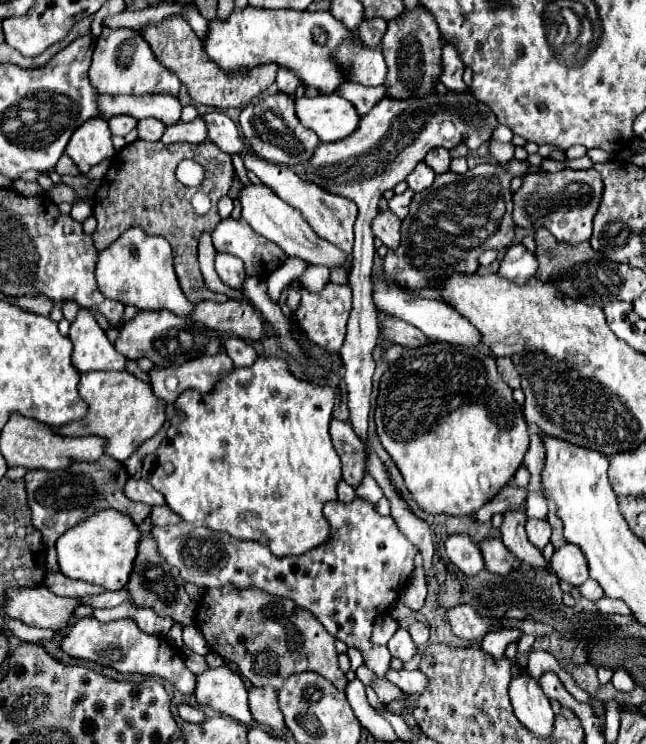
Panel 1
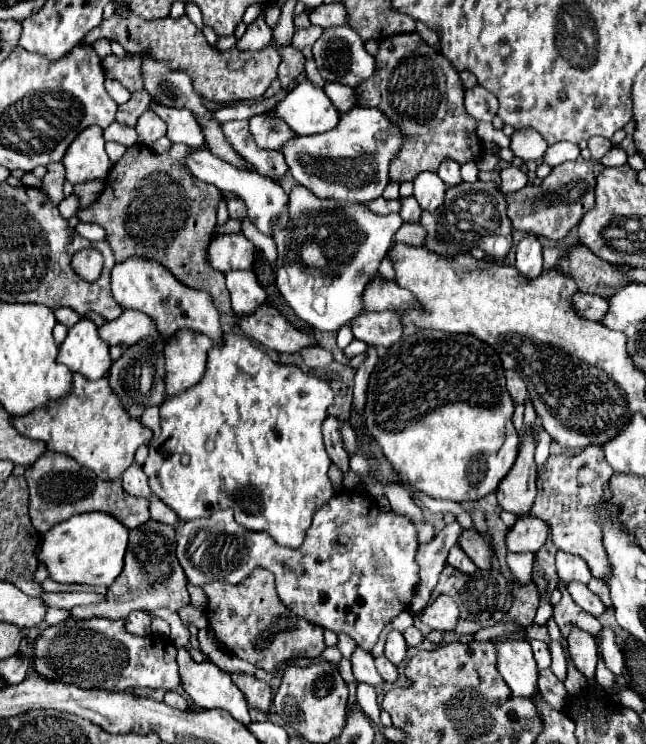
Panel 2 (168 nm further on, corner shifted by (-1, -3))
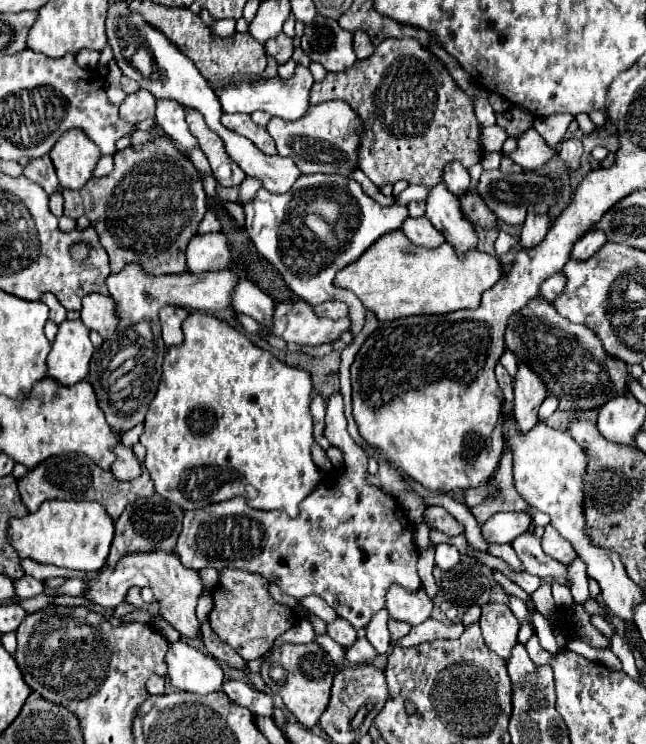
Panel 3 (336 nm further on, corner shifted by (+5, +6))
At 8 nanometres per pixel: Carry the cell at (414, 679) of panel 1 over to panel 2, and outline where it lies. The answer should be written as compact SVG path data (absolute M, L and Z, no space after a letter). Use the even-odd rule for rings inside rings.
M376 657L376 669L378 669L378 673L382 675L382 679L384 679L386 683L396 683L398 677L400 677L396 665L390 663L386 657Z

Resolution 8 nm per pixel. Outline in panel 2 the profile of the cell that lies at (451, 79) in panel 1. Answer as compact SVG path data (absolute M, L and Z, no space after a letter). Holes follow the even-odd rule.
M466 89L464 107L478 121L492 121L498 111L498 99L486 89Z

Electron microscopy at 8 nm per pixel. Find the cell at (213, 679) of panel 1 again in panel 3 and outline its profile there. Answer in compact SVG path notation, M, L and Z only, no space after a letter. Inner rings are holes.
M182 640L170 644L166 654L166 666L172 686L184 692L220 692L220 686L224 682L224 672L218 662Z

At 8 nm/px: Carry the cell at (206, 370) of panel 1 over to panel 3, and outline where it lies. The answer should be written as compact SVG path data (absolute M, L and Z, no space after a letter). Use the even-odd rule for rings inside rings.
M164 306L158 314L160 318L160 326L162 326L162 338L166 342L166 346L176 346L182 342L184 334L182 334L182 320L188 316L188 312L182 306Z

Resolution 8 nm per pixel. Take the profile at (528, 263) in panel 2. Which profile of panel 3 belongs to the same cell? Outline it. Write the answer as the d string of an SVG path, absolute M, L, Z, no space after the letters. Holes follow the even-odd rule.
M528 214L522 228L522 236L520 236L520 246L540 244L550 226L552 226L550 214Z

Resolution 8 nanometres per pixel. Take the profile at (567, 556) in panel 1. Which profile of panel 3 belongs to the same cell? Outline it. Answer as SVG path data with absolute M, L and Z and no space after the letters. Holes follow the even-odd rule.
M546 526L546 532L542 536L542 548L550 558L562 564L570 564L576 556L572 544L566 538L562 538L554 526Z

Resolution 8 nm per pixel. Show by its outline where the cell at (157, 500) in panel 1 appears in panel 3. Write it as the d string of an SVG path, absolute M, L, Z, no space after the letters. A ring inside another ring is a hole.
M116 444L114 446L114 454L116 454L116 460L112 464L112 474L120 480L128 480L128 478L136 478L136 474L140 474L142 470L142 464L136 460L132 448L126 448L124 444Z

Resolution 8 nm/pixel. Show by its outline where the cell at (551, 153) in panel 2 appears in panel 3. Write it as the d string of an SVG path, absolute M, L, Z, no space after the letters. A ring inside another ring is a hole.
M534 128L526 130L526 134L520 136L516 150L510 154L510 158L526 170L540 168L542 164L550 162L552 156L556 156L556 150L550 150L544 138Z

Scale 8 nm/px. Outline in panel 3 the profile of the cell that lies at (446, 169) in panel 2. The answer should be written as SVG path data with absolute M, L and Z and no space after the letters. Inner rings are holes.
M450 162L444 168L444 184L454 196L464 196L472 188L472 178L468 170L460 166L460 162Z

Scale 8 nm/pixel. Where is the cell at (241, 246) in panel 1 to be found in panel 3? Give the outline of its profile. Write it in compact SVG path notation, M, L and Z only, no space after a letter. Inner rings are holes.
M222 232L192 238L186 246L186 272L198 274L208 270L228 268L232 262L226 236Z

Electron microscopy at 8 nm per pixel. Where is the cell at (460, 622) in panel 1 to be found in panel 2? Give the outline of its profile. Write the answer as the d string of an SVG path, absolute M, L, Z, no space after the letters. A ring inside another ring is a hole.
M438 595L434 599L434 603L430 607L426 607L426 611L422 613L422 623L426 623L430 629L438 629L438 631L454 631L456 623L458 623L460 611L458 605L454 603L454 599L450 595Z

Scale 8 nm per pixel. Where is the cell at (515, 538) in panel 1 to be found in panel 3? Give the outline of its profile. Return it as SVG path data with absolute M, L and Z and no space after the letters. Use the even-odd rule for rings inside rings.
M520 360L514 376L514 418L524 432L538 422L538 408L546 396L546 386L540 376L532 370L532 366Z

